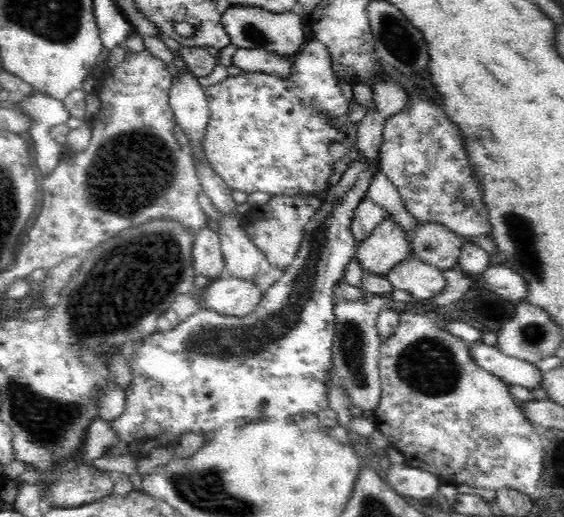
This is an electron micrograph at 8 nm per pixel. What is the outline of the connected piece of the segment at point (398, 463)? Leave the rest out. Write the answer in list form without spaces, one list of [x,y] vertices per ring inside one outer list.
[[[396,448],[389,449],[390,467],[384,473],[387,484],[406,499],[433,497],[442,482],[433,473],[408,466]]]

